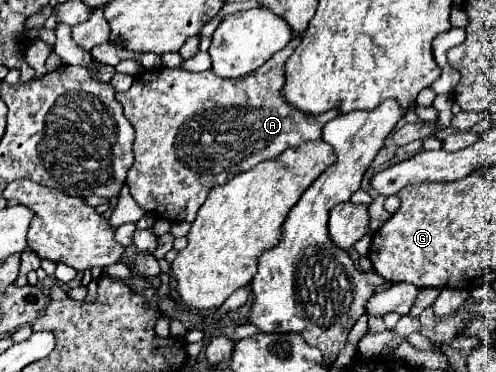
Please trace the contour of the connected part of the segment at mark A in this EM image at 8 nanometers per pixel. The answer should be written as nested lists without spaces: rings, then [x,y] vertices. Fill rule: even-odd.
[[[294,32],[294,34],[292,34],[292,40],[290,40],[290,44],[288,44],[286,48],[282,48],[280,52],[276,52],[266,64],[262,64],[262,68],[258,68],[258,70],[254,70],[254,72],[242,76],[240,80],[218,78],[212,70],[206,70],[206,72],[188,72],[188,70],[182,70],[182,68],[172,70],[172,68],[164,68],[164,66],[162,66],[162,68],[154,68],[154,70],[146,70],[146,72],[142,72],[142,74],[138,74],[138,76],[134,78],[134,84],[130,86],[128,92],[116,92],[116,100],[124,106],[124,116],[132,122],[132,126],[134,126],[134,130],[136,130],[136,140],[134,140],[134,156],[136,156],[136,160],[134,160],[132,168],[128,170],[126,182],[128,182],[128,186],[130,186],[132,198],[138,202],[138,206],[140,206],[142,210],[146,210],[146,212],[150,212],[150,214],[164,214],[164,212],[168,210],[168,220],[170,220],[170,222],[180,222],[180,220],[192,222],[192,220],[196,218],[200,206],[204,204],[208,192],[210,192],[214,186],[226,184],[226,182],[228,182],[230,178],[234,178],[236,174],[250,170],[252,166],[256,166],[256,164],[262,162],[262,160],[276,158],[278,154],[282,154],[282,152],[284,152],[286,148],[290,148],[290,146],[300,146],[300,144],[304,144],[304,142],[308,142],[308,140],[320,140],[320,136],[322,136],[322,126],[324,126],[326,122],[330,122],[332,118],[336,118],[340,112],[338,112],[338,110],[330,110],[330,112],[324,112],[324,114],[318,114],[318,116],[310,116],[310,114],[306,114],[306,112],[296,110],[294,106],[290,106],[290,104],[282,98],[282,88],[284,88],[284,82],[286,82],[286,80],[284,80],[284,78],[286,78],[286,76],[284,76],[284,64],[286,64],[286,60],[288,60],[288,56],[294,52],[294,48],[300,44],[300,40],[302,40],[302,34]]]

